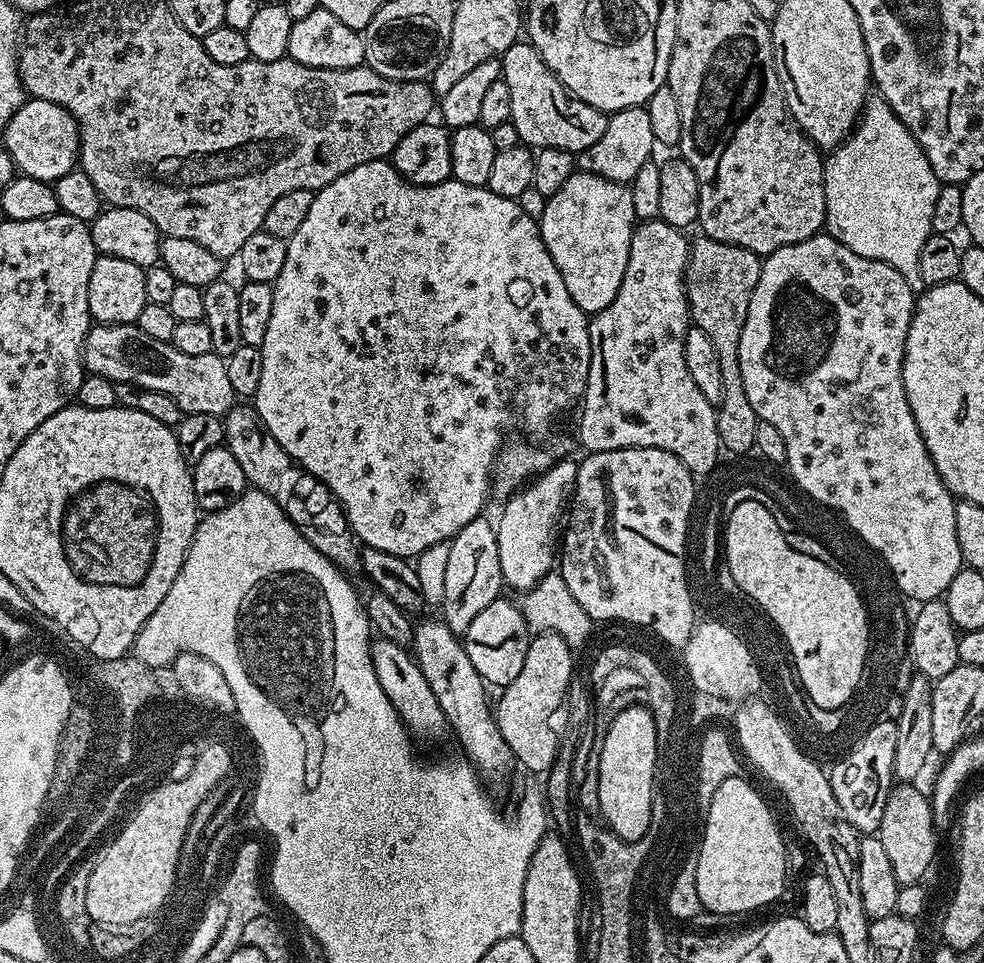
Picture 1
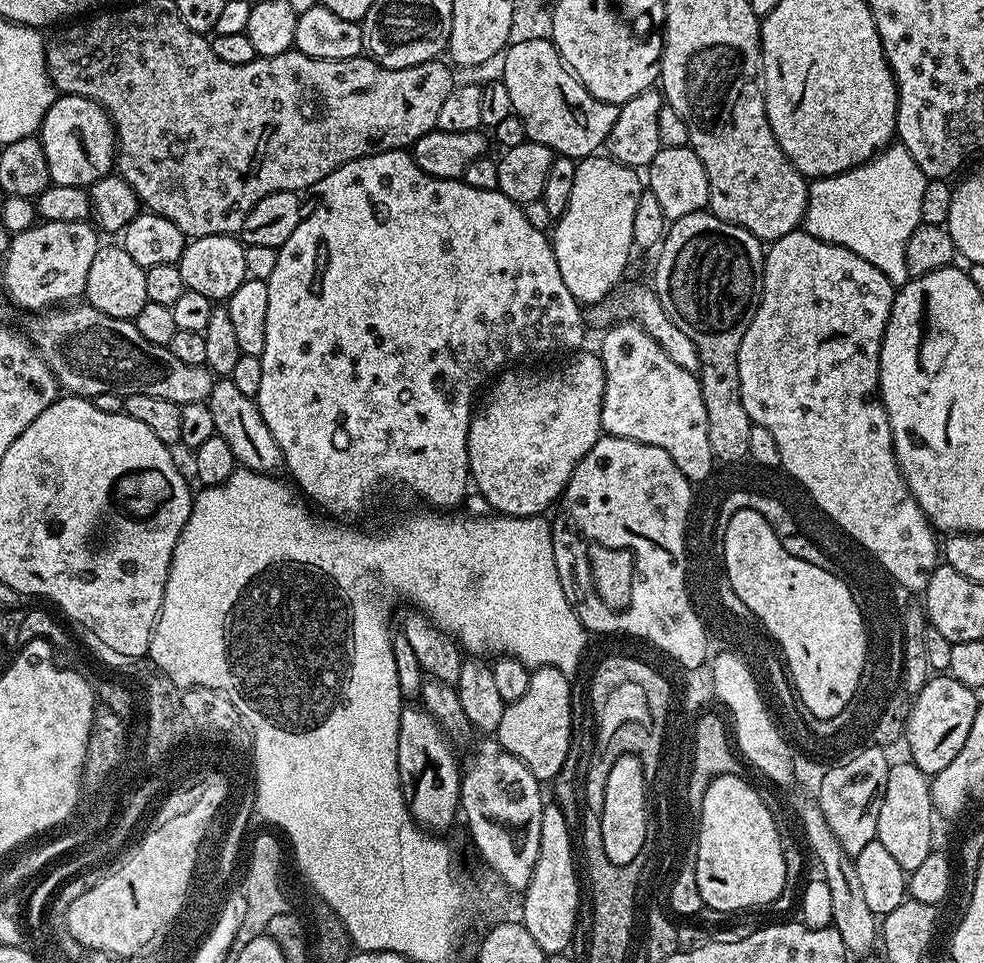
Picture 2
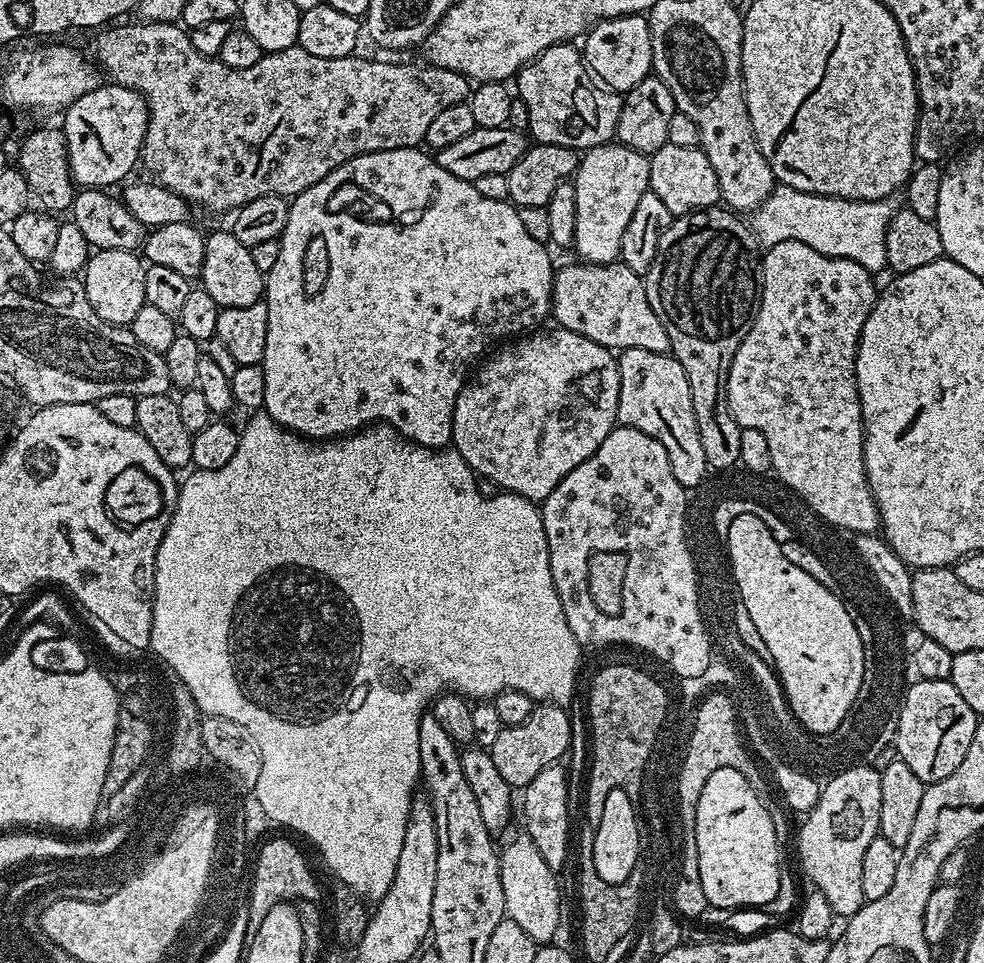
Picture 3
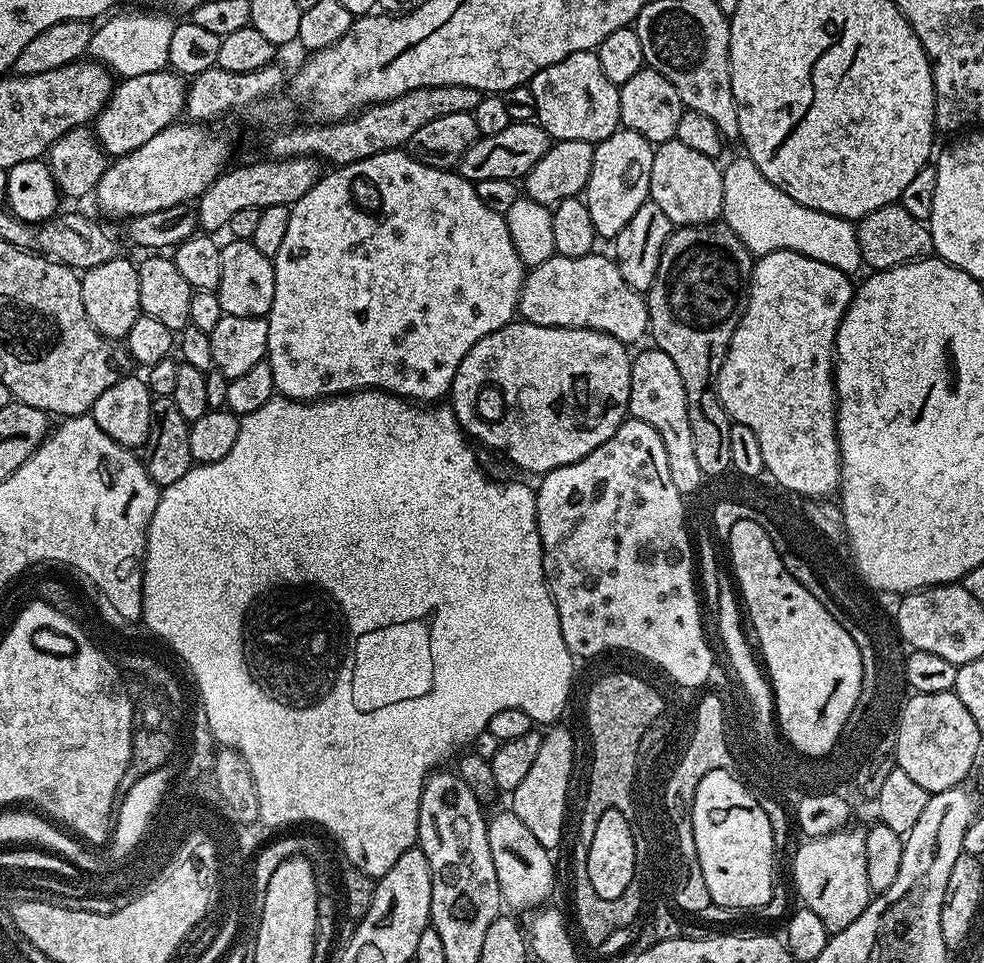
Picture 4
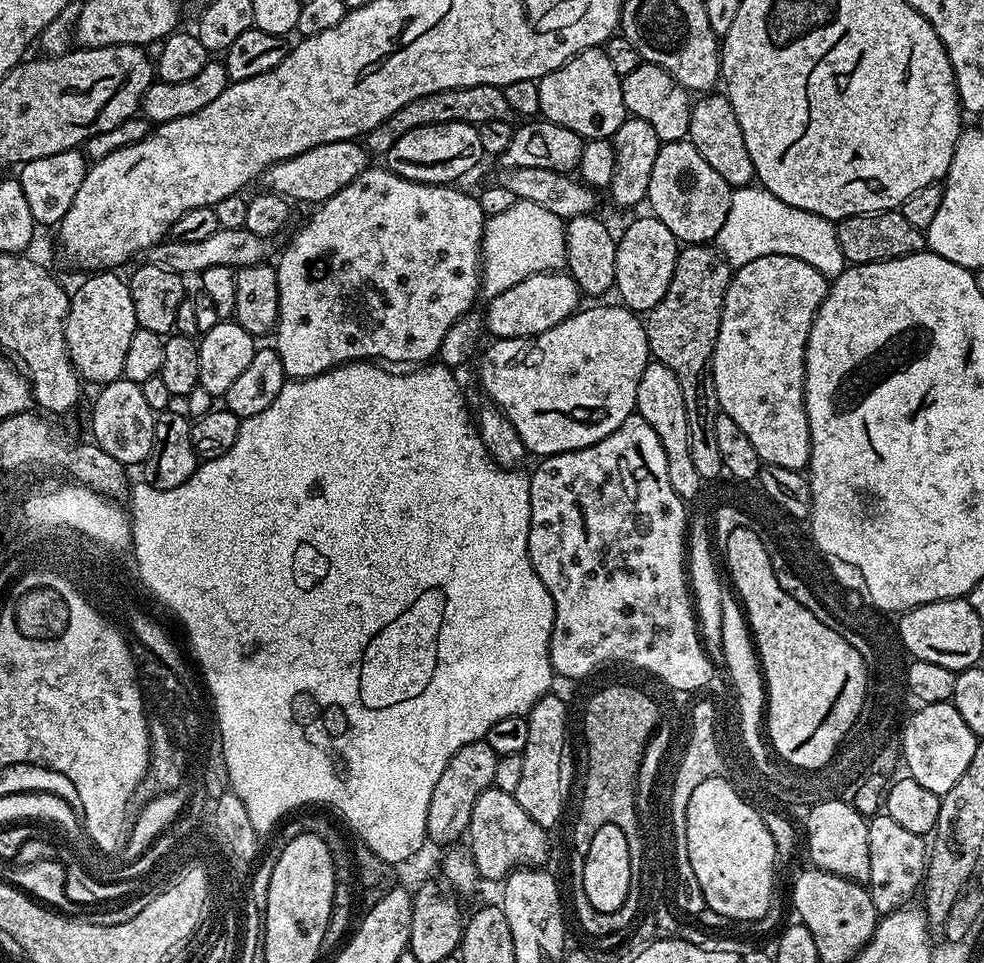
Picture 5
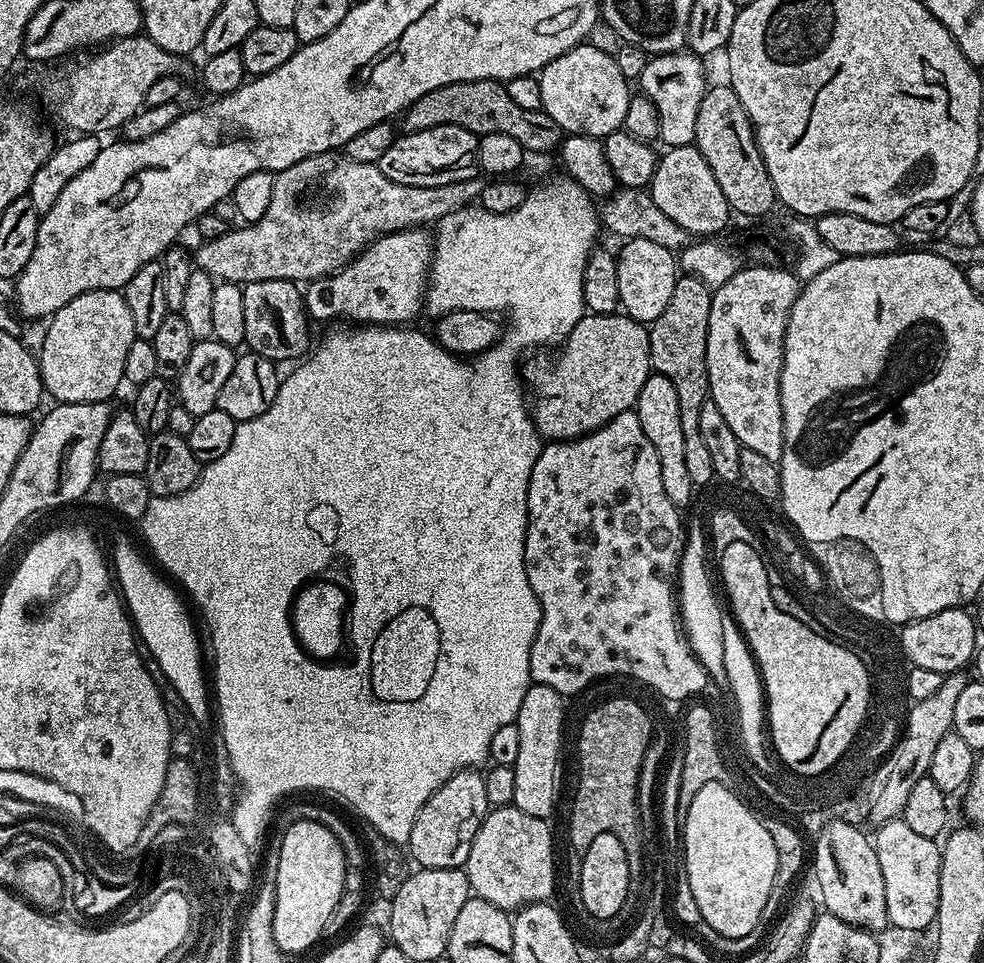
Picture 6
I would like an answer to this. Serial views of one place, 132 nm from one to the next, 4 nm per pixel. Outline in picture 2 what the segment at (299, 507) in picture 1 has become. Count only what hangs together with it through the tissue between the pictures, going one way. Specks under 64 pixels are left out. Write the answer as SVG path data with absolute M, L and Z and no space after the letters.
M231 378L217 379L206 403L214 418L216 435L224 439L226 446L230 446L230 454L234 454L239 467L249 468L252 472L272 474L277 471L276 467L279 469L283 465L284 455L278 442L274 442L274 434L270 434L270 426L266 426L260 407L253 397L241 394Z

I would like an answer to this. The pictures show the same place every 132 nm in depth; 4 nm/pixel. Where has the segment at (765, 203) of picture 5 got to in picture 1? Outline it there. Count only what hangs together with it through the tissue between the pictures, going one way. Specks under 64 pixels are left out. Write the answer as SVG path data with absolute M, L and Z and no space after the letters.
M869 99L865 103L864 111L861 112L860 119L856 127L852 129L852 133L840 143L840 147L833 148L827 153L824 162L824 189L826 190L824 228L827 235L834 237L838 242L842 242L842 246L854 250L854 254L862 254L862 258L874 258L878 262L886 262L890 266L894 266L894 270L898 270L898 274L902 274L902 278L906 278L906 286L910 286L913 294L919 294L924 291L926 285L922 282L922 274L918 274L918 257L922 255L922 246L926 246L926 238L933 235L934 201L938 198L941 187L942 182L934 174L922 146L918 146L914 134L910 134L910 130L906 130L906 126L902 126L898 114L894 114L894 110L890 110L890 106L885 100Z

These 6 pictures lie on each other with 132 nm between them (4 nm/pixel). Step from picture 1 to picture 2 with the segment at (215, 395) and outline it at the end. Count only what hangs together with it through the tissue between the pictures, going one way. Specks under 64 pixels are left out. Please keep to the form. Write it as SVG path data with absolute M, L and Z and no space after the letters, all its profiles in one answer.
M87 302L53 306L33 316L27 339L65 393L85 398L107 392L123 397L154 394L178 405L207 401L214 383L212 372L205 366L186 366L167 346L146 342L133 321L110 318Z

